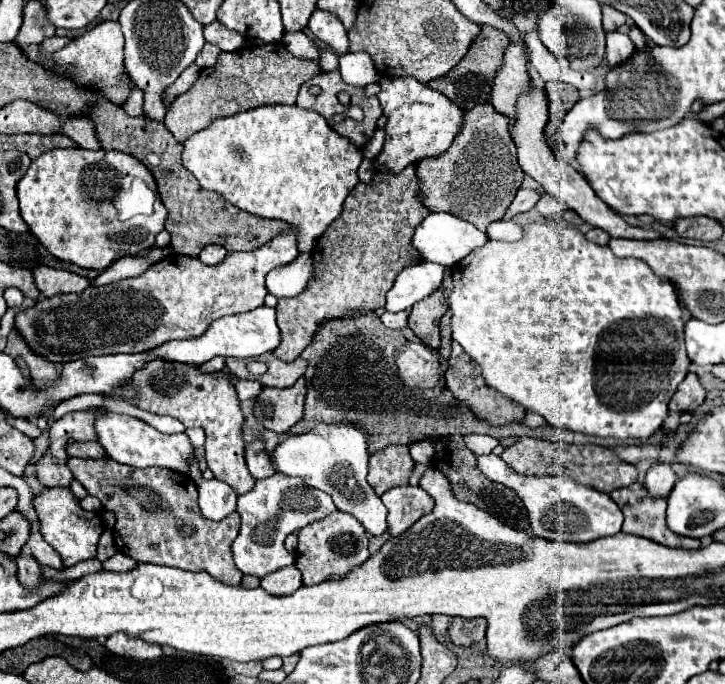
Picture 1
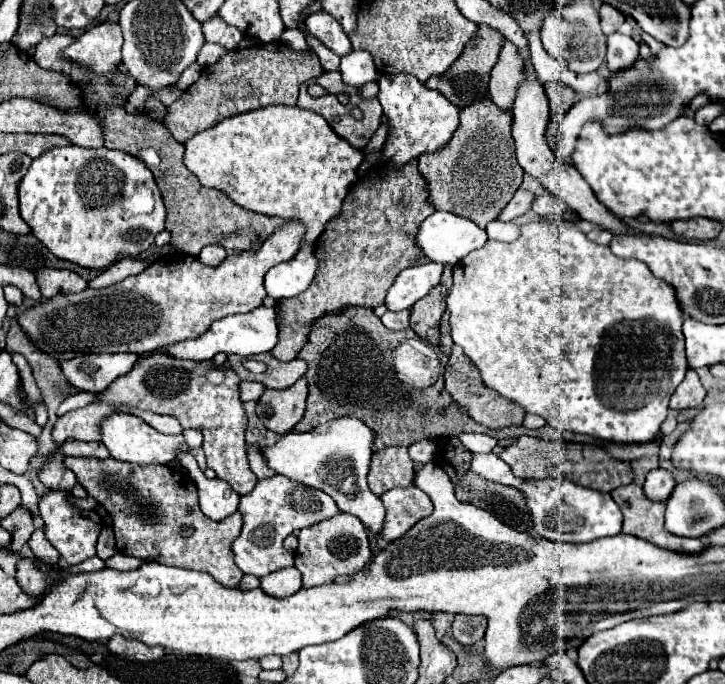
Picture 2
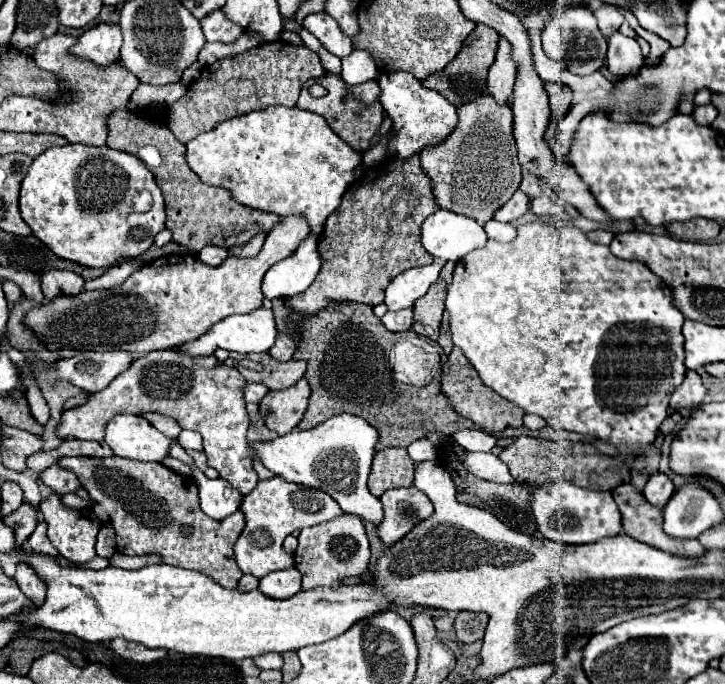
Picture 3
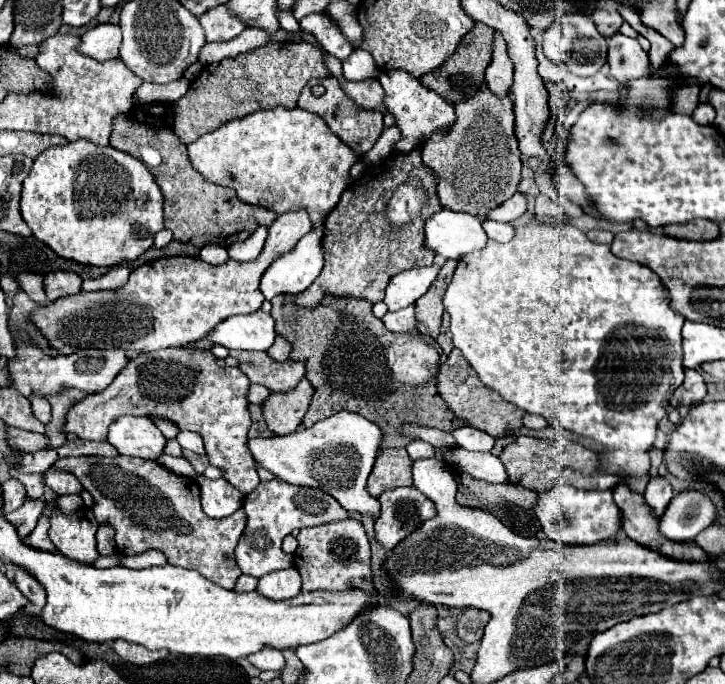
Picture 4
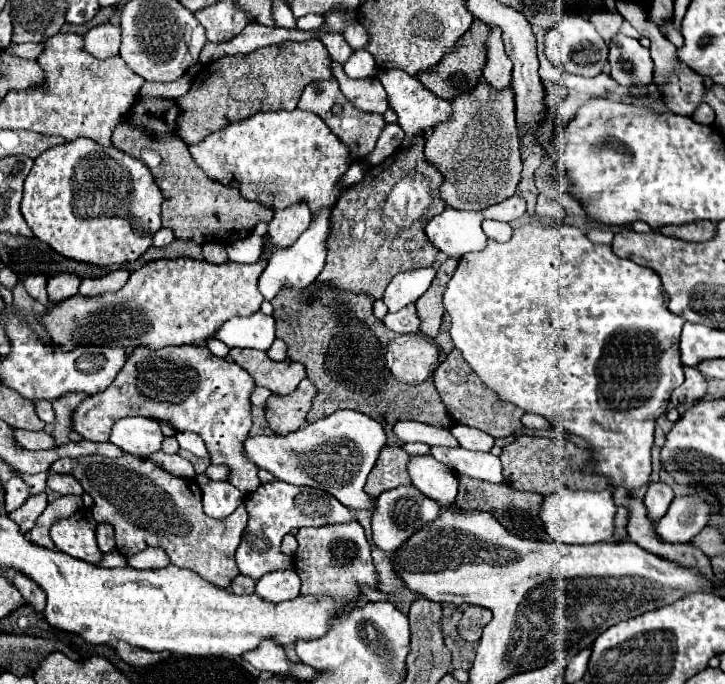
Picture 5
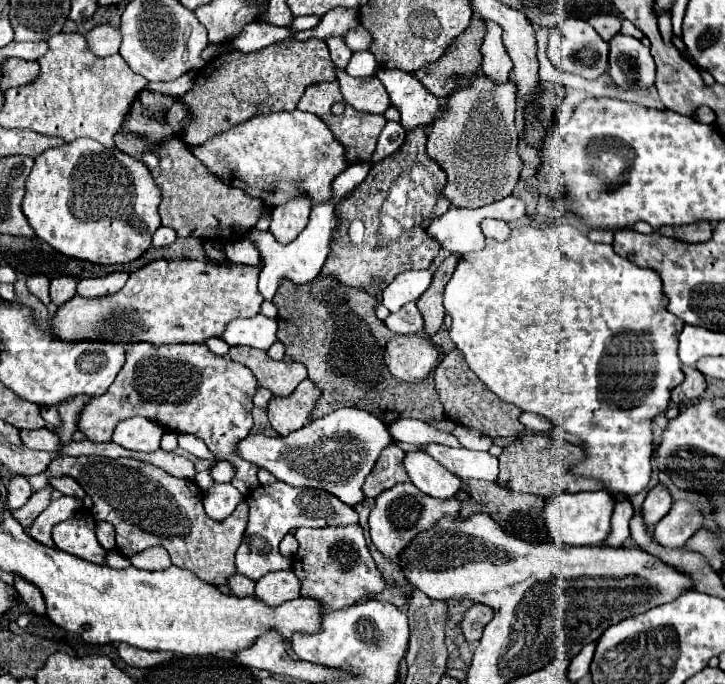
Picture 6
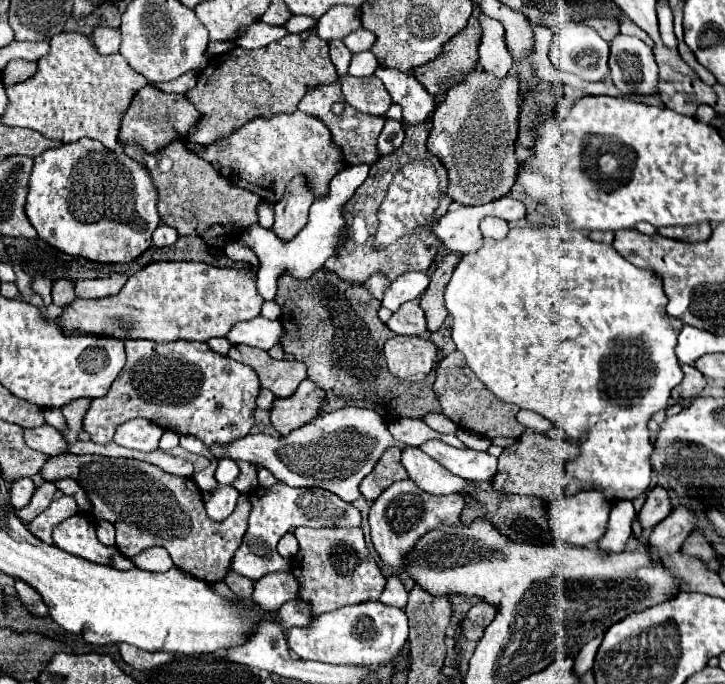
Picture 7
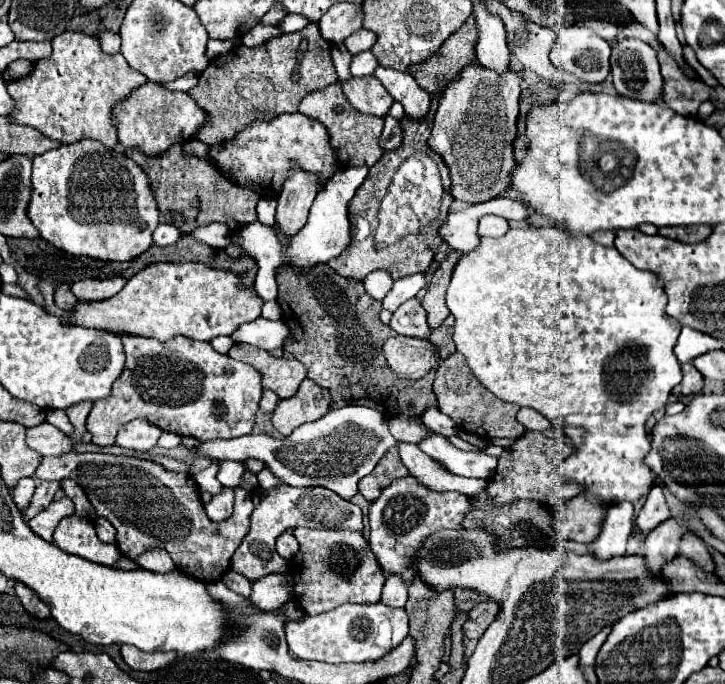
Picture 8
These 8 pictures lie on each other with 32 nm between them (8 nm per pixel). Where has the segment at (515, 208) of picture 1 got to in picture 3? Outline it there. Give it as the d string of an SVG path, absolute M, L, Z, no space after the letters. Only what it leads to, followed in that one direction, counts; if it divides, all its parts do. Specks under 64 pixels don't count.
M518 190L518 192L504 204L504 208L500 208L500 210L496 212L494 218L500 220L500 222L512 222L512 220L520 218L522 214L526 214L528 208L530 208L530 196L524 194L522 190Z

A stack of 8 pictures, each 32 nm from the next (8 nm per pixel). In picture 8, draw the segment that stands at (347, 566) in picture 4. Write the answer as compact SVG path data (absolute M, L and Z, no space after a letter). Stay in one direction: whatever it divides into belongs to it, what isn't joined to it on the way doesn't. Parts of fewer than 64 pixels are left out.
M296 528L294 536L300 542L300 550L290 560L290 576L296 582L296 600L310 616L328 612L330 608L346 602L370 604L380 600L386 578L376 562L376 556L370 552L362 532L334 528Z

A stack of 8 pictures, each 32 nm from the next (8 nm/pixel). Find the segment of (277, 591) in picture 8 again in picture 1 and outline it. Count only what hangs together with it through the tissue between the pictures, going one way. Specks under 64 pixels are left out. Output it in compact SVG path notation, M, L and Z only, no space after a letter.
M296 566L280 568L280 570L262 578L262 588L268 594L276 594L276 596L296 592L300 586L302 586L302 576L300 576L300 570Z

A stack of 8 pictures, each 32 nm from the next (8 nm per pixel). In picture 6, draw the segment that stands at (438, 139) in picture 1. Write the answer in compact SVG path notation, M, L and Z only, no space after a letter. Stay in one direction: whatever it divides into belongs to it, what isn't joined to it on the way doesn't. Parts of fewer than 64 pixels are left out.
M380 68L376 76L382 80L392 106L398 108L400 124L406 132L434 124L434 120L446 110L446 98L432 96L414 74Z

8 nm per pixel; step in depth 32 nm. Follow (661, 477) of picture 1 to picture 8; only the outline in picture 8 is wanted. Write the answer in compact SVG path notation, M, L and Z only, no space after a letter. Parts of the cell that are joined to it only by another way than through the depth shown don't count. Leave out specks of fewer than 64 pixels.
M654 486L646 498L646 504L642 506L642 510L636 518L636 524L638 524L640 532L646 534L646 532L654 530L660 522L664 522L668 516L670 516L670 510L668 510L668 504L664 498L664 490L660 486Z

